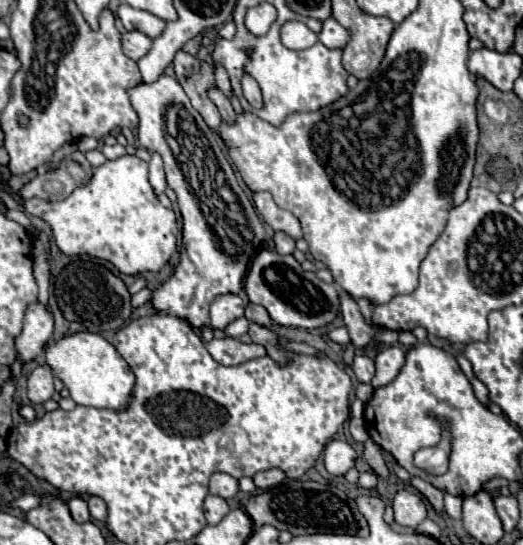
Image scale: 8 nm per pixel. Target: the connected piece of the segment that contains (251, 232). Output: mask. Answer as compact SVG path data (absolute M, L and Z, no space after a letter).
M161 76L159 80L151 84L139 84L137 88L129 90L131 104L135 112L139 114L139 132L137 138L141 146L145 146L149 152L161 154L165 162L167 172L167 184L177 194L177 204L183 216L183 230L181 230L181 250L179 250L179 262L175 266L173 276L153 290L151 302L157 310L181 316L195 328L201 328L203 324L209 324L209 304L215 296L225 294L229 290L241 290L243 288L243 276L249 268L251 256L255 256L267 238L265 226L259 220L251 200L241 190L237 176L231 168L231 162L225 156L225 146L217 132L213 132L201 114L191 106L185 90L181 84L171 76Z

